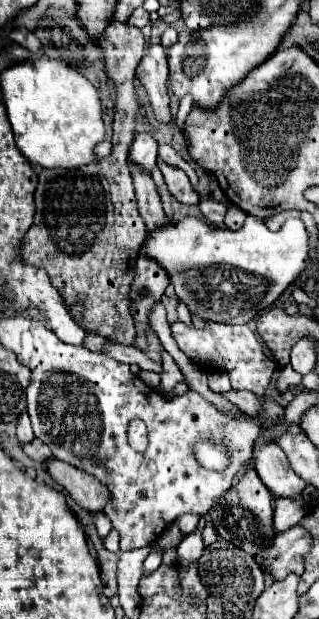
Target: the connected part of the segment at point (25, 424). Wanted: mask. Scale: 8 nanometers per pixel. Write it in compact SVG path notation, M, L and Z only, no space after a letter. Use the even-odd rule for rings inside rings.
M24 413L24 415L18 419L16 435L18 435L18 441L20 441L20 443L28 443L28 441L34 439L34 433L32 433L32 427L30 427L30 417L28 417L28 413Z

